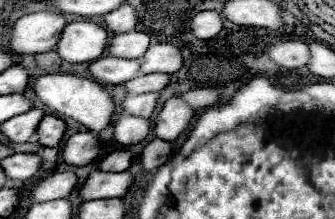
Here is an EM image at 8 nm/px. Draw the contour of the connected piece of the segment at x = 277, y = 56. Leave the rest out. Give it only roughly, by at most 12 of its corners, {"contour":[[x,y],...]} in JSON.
{"contour":[[283,41],[269,57],[285,69],[307,67],[311,51],[303,41]]}

